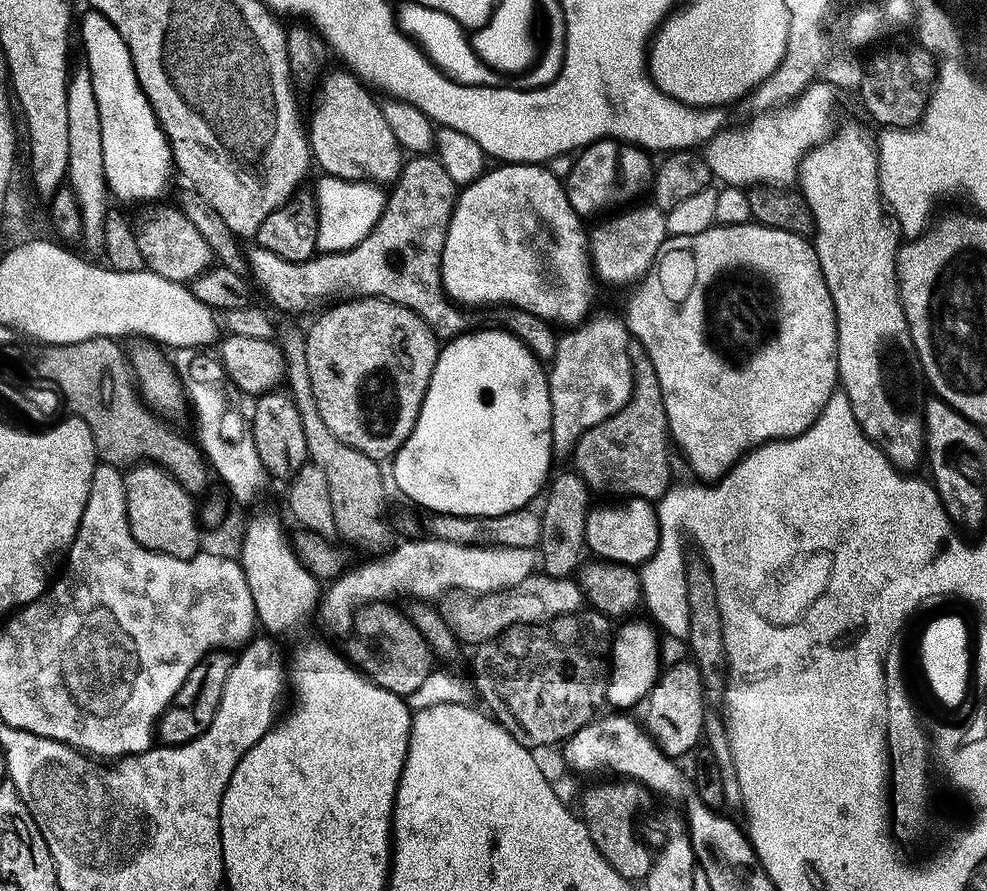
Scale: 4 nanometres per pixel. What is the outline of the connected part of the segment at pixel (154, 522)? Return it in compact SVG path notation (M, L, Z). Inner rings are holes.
M134 464L124 472L126 514L130 534L144 548L161 552L170 558L187 560L201 551L198 508L192 505L194 496L188 493L174 477L159 464Z

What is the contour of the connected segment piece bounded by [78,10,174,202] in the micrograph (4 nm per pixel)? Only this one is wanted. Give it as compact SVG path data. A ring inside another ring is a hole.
M91 10L85 11L84 21L79 21L78 32L80 28L80 40L84 43L84 56L86 67L90 78L94 82L94 98L98 102L98 118L102 118L102 162L104 163L104 180L108 183L109 193L113 197L116 196L120 200L152 200L148 202L156 202L160 195L168 188L168 179L174 176L174 165L172 163L172 148L168 144L168 139L164 137L164 132L160 128L160 124L156 121L154 110L150 106L150 102L146 98L146 94L142 90L142 86L138 82L138 78L134 74L134 66L130 58L130 46L126 46L126 41L123 40L122 34L118 34L118 30L114 30L114 22L110 22L100 12Z

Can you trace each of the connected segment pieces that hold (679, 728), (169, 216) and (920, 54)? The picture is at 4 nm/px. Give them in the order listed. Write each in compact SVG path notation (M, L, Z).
M687 658L676 664L669 664L656 677L656 684L646 697L648 713L642 717L647 732L665 755L681 758L696 743L701 743L704 735L704 717L706 715L706 693L702 674L695 660Z
M152 206L139 221L135 221L138 250L142 250L145 269L179 284L191 282L213 267L214 257L206 238L186 218L179 207Z
M916 42L905 48L884 48L872 56L864 68L858 97L864 108L884 128L910 128L924 116L930 85L938 64L934 56Z

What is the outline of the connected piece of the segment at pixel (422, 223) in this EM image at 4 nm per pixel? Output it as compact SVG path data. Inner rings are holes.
M432 154L413 155L411 158L405 159L404 168L400 172L400 179L395 181L395 183L391 185L390 191L387 193L386 199L384 201L384 213L380 215L380 221L377 222L377 224L374 226L374 230L370 230L370 234L366 238L362 238L362 242L358 242L358 246L354 246L353 248L351 248L350 250L346 250L345 252L326 252L323 254L317 254L313 256L311 260L307 260L306 262L302 262L301 264L295 264L294 262L286 262L286 258L278 258L278 254L270 254L270 250L266 250L265 248L261 248L259 246L252 246L252 249L249 247L246 252L248 258L247 271L249 273L252 272L253 277L251 276L251 279L254 281L254 284L255 284L254 279L256 279L256 284L258 287L261 288L262 291L264 291L265 298L270 300L274 307L282 308L286 312L296 312L296 311L300 312L303 310L304 307L307 306L308 303L311 302L311 300L324 300L327 298L327 296L334 296L338 292L345 292L343 295L348 298L359 298L362 296L380 296L384 300L389 300L390 302L398 302L402 306L406 306L410 310L414 310L414 314L418 314L419 316L421 316L423 320L426 321L427 324L432 327L432 333L434 333L434 335L436 335L436 337L439 338L441 341L447 342L450 340L454 340L456 339L457 336L463 336L464 333L469 331L470 328L470 324L468 324L468 316L466 313L464 313L467 311L465 311L463 307L457 306L455 303L453 303L453 301L448 299L448 295L444 293L444 287L442 286L442 282L440 281L440 259L442 258L442 250L444 249L444 243L446 242L446 230L450 226L450 218L452 217L452 211L454 210L454 206L456 205L457 195L458 195L457 184L455 184L454 181L452 181L452 179L450 178L450 174L446 174L446 170L442 170L440 161L436 159L435 155Z

